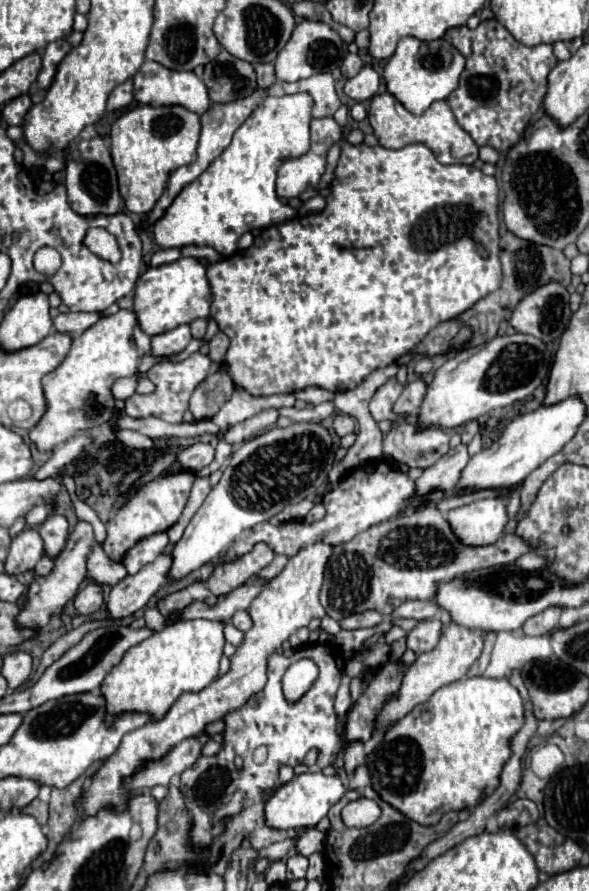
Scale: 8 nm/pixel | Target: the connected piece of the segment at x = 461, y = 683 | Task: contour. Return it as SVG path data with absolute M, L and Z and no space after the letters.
M473 676L473 678L465 678L465 680L457 680L457 682L451 682L443 688L439 688L427 702L415 706L407 716L403 716L393 728L387 730L383 742L379 744L379 748L367 758L369 762L369 770L371 770L371 786L373 790L385 800L389 802L393 808L397 808L399 812L403 812L407 818L423 824L423 826L431 826L431 824L437 824L439 818L449 812L449 810L463 810L463 808L475 808L483 796L487 796L489 792L493 792L499 784L499 772L503 768L503 764L507 762L509 758L509 738L523 726L523 700L517 692L515 686L511 686L511 682L507 678L485 678L485 676Z

